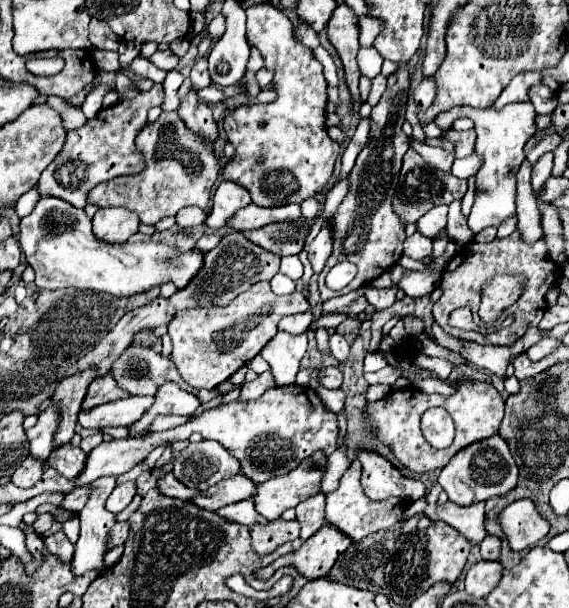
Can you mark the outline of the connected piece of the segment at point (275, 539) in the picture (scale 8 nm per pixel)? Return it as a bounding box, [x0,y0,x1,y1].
[249,518,299,556]

